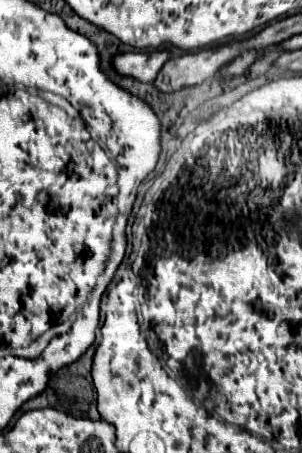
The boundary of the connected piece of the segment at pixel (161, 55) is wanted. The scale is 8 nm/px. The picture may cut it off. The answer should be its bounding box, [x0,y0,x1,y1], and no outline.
[114,49,170,83]

